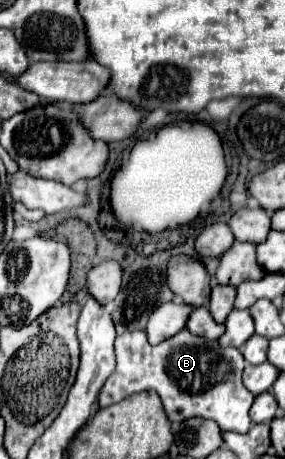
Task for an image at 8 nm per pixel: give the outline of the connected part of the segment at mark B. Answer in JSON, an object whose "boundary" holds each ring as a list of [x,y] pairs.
{"boundary":[[[188,329],[156,347],[148,343],[146,331],[124,331],[116,337],[116,361],[114,373],[100,391],[100,407],[118,403],[132,393],[154,389],[168,411],[168,419],[176,425],[190,417],[202,417],[216,421],[222,431],[246,433],[250,429],[248,411],[254,395],[242,383],[246,361],[240,349],[224,349],[218,341],[192,335]]]}

